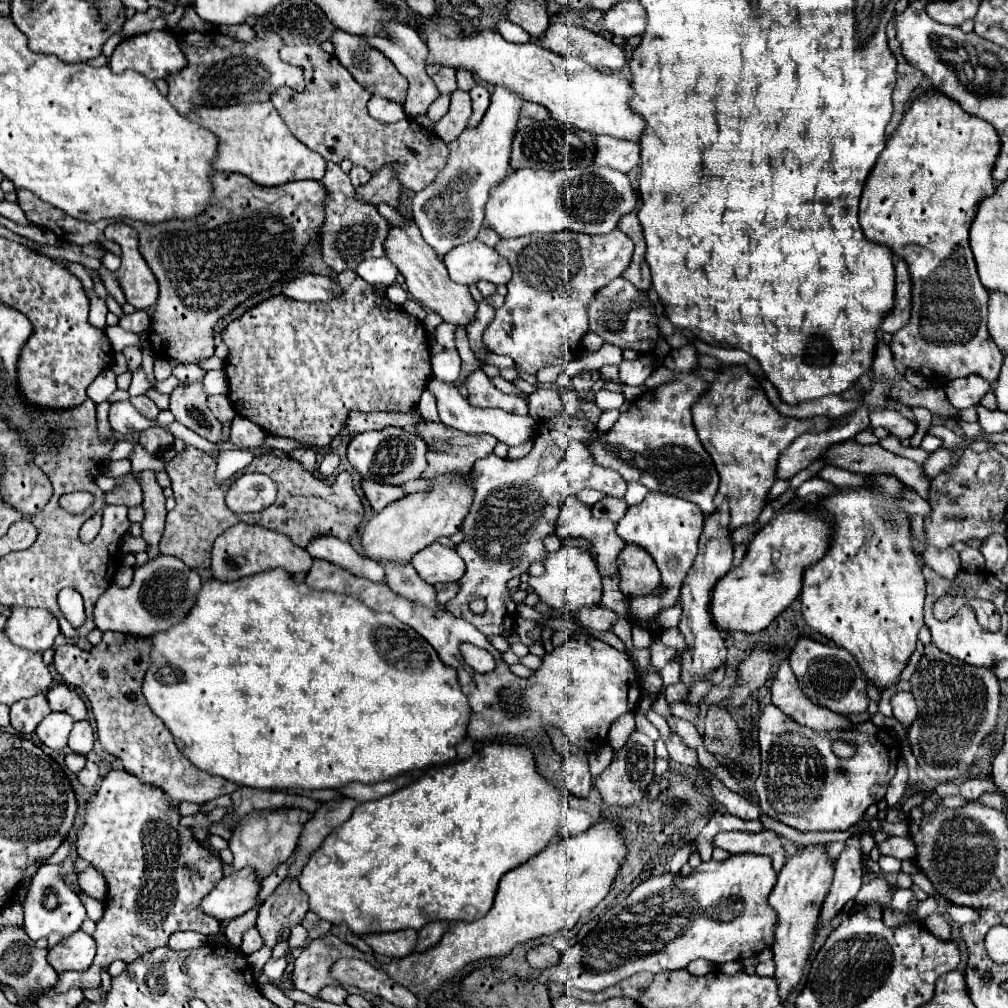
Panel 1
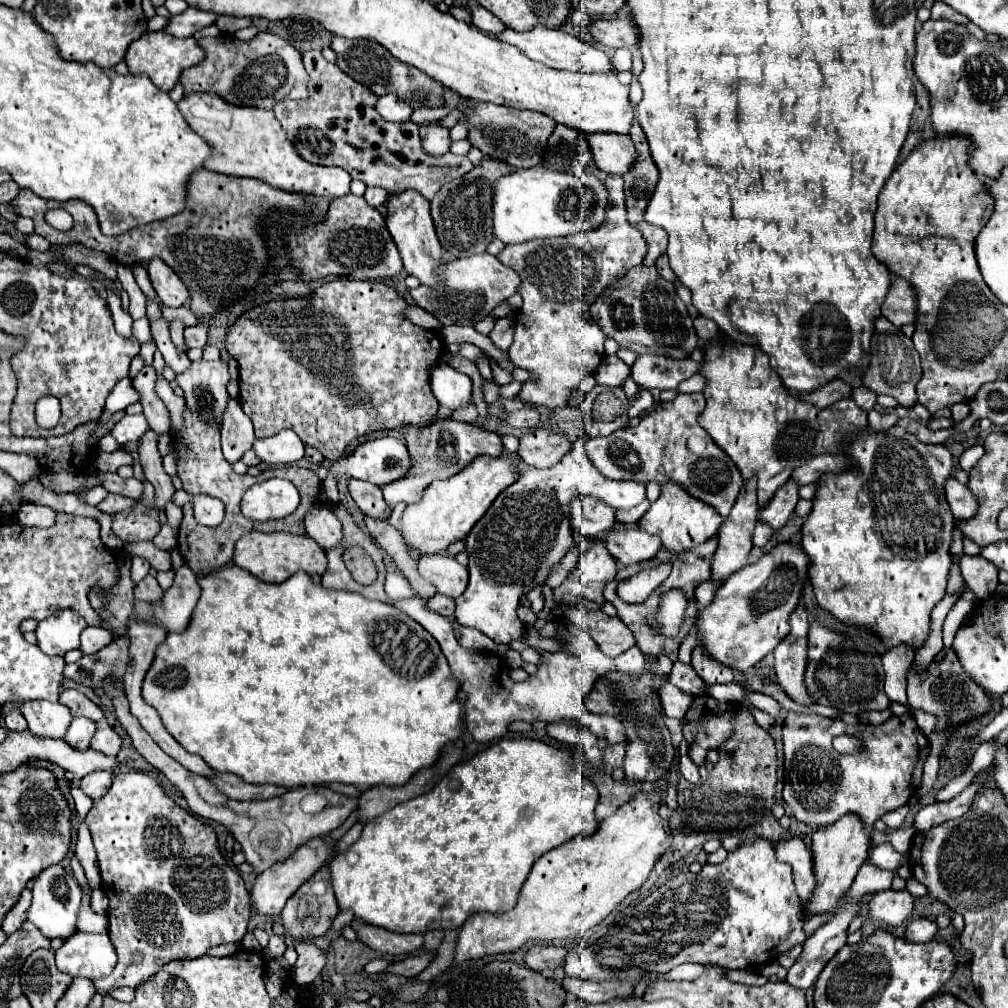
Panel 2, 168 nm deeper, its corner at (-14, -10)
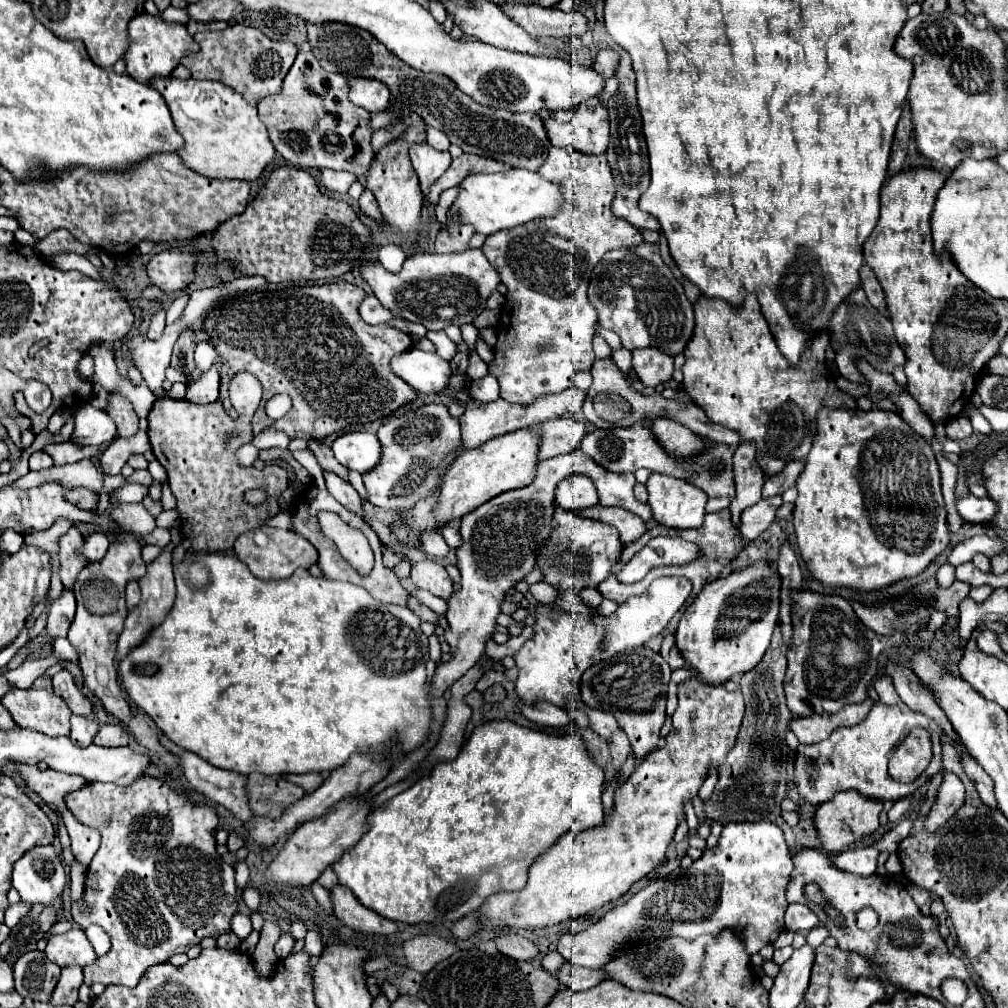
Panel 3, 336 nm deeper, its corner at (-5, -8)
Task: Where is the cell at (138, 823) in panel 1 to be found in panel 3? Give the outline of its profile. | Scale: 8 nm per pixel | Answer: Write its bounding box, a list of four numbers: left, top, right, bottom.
[65,777,237,987]

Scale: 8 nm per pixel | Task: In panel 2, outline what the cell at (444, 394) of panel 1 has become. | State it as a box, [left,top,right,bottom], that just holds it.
[430,363,472,409]

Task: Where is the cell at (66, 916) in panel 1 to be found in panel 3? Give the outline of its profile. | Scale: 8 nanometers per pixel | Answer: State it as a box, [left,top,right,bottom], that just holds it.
[13,845,65,903]

